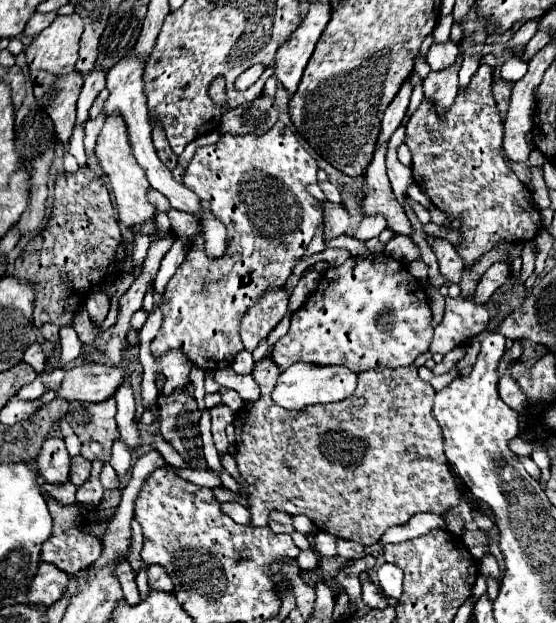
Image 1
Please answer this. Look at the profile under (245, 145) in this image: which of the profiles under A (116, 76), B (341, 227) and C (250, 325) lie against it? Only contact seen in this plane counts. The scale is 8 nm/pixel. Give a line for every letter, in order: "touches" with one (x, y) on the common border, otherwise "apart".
A: touches (191, 190)
B: touches (322, 212)
C: touches (247, 308)

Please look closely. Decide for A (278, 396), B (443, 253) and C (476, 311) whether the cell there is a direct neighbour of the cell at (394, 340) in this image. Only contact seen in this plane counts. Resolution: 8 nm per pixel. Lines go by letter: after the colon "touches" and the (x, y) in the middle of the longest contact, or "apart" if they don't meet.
A: touches (322, 364)
B: apart
C: touches (431, 338)

